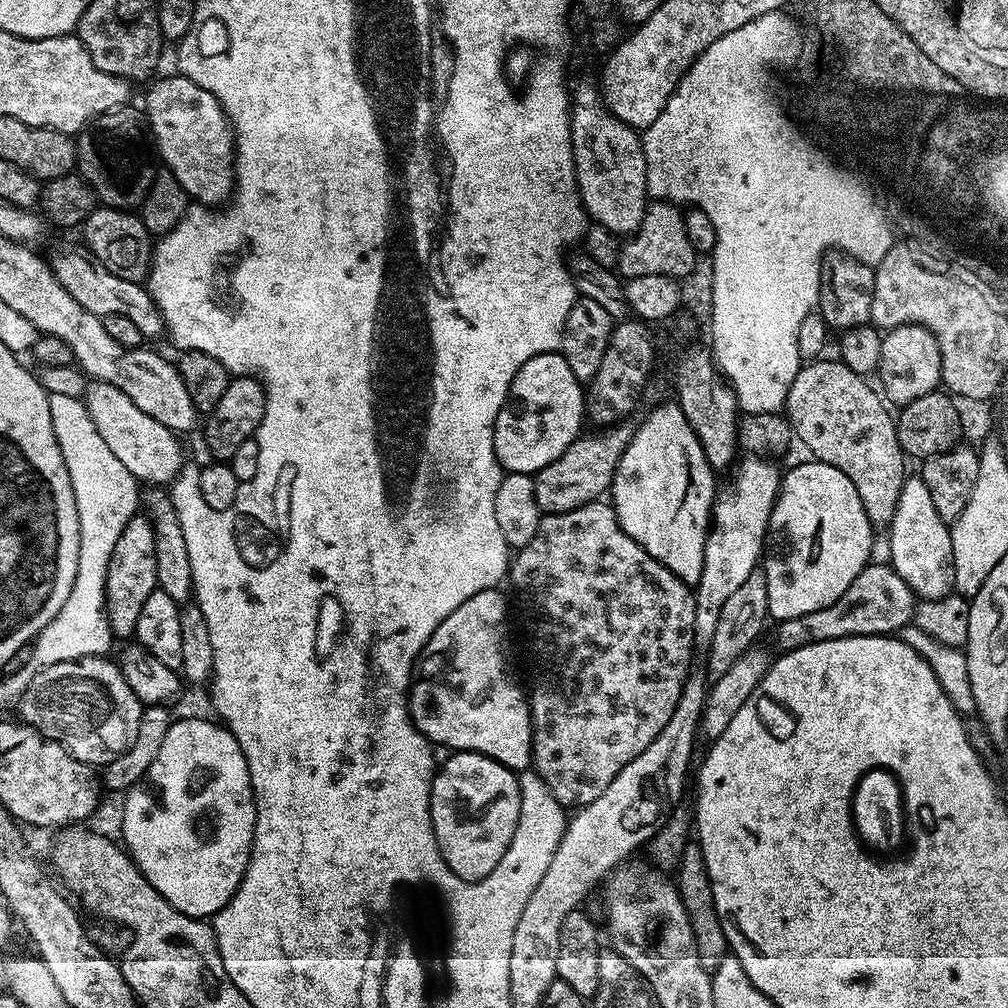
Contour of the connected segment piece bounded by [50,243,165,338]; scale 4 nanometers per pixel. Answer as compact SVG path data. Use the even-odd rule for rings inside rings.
M79 243L77 244L60 244L56 253L50 256L52 273L56 275L66 294L70 294L70 298L74 298L74 302L78 302L78 306L82 306L90 314L101 318L110 314L126 314L126 318L130 318L130 322L134 322L134 326L142 330L145 338L163 337L164 323L147 287L135 280L118 278L118 274L106 270Z

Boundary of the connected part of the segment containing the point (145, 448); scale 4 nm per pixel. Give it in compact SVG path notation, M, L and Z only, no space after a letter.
M89 379L82 397L84 405L98 426L98 434L106 441L106 446L118 457L118 462L130 470L137 481L149 480L152 484L171 485L182 467L180 444L177 433L171 432L162 422L150 418L146 410L140 410L127 394L110 382Z

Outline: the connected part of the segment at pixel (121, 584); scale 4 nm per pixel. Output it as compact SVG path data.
M137 514L122 530L122 538L110 554L110 570L106 574L106 594L104 610L108 613L108 625L112 628L113 637L131 637L136 631L138 614L142 614L142 605L152 592L157 591L155 576L155 534L152 525L143 515Z

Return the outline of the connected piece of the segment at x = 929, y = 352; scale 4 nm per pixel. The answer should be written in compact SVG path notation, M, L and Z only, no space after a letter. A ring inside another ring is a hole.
M919 324L900 325L882 338L882 354L878 377L885 399L894 406L903 406L935 391L941 383L941 352L937 340Z

